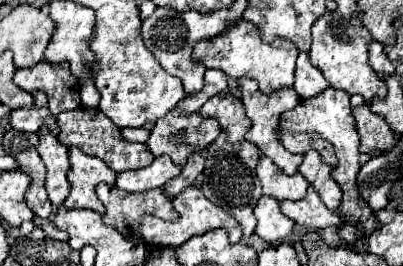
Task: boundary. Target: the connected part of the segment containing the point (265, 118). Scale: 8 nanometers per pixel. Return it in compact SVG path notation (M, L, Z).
M240 77L238 79L238 87L240 87L240 93L242 93L242 103L246 107L246 115L248 119L252 121L252 127L248 129L246 133L246 139L250 143L254 143L262 155L270 157L284 173L288 175L294 175L298 171L298 165L302 163L302 155L296 155L296 153L290 153L288 149L284 149L280 137L278 137L278 119L282 115L282 111L288 111L288 109L294 109L298 103L300 103L300 97L298 93L294 93L294 87L286 87L286 89L280 89L276 93L270 93L270 95L264 95L258 87L258 83L250 77Z

